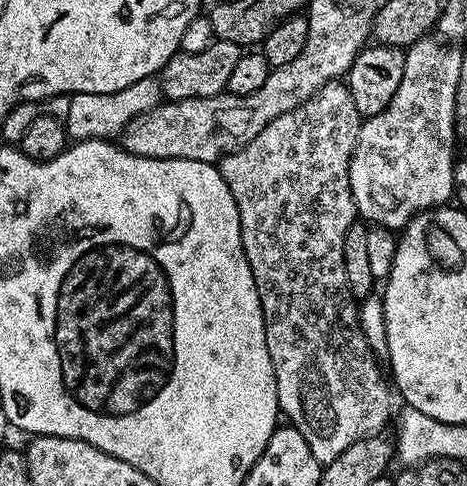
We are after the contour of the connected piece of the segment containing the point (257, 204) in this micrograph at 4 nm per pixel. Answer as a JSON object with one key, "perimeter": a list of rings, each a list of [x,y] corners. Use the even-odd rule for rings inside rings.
{"perimeter":[[[341,80],[330,81],[324,87],[320,87],[320,91],[316,95],[312,95],[304,103],[300,103],[300,107],[296,107],[292,111],[288,111],[284,115],[280,115],[280,119],[272,119],[272,123],[268,123],[268,127],[264,127],[264,131],[260,131],[260,135],[256,135],[256,139],[249,141],[244,147],[240,147],[234,153],[228,153],[222,158],[220,168],[222,170],[222,178],[224,183],[228,183],[228,191],[232,191],[232,199],[236,199],[236,207],[240,211],[240,231],[242,232],[242,246],[246,252],[248,259],[248,267],[252,267],[252,275],[256,279],[256,291],[260,295],[260,307],[264,315],[264,323],[266,324],[266,342],[268,343],[268,355],[272,359],[272,367],[276,375],[276,391],[278,392],[278,408],[284,414],[285,420],[294,428],[300,431],[300,435],[304,435],[304,439],[308,443],[308,447],[312,447],[312,455],[316,455],[318,464],[325,467],[333,463],[336,455],[340,455],[340,451],[348,451],[348,447],[352,447],[352,443],[356,443],[365,437],[372,437],[383,432],[382,428],[386,425],[386,420],[390,417],[390,393],[392,397],[392,389],[388,384],[387,374],[378,366],[379,358],[368,347],[368,339],[364,339],[364,331],[358,322],[358,305],[356,298],[351,295],[348,287],[348,279],[344,279],[344,235],[348,233],[348,227],[352,227],[356,223],[358,217],[358,209],[354,206],[352,199],[352,191],[350,190],[350,180],[348,179],[348,171],[350,170],[350,160],[352,159],[352,151],[356,147],[356,139],[358,132],[362,126],[364,118],[356,111],[356,103],[352,101],[349,84],[343,83]]]}

